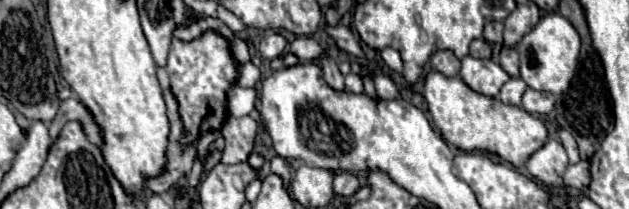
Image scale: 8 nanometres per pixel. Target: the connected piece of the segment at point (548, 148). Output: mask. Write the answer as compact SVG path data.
M546 140L526 162L528 172L546 186L564 186L562 174L568 166L568 156L558 140Z

